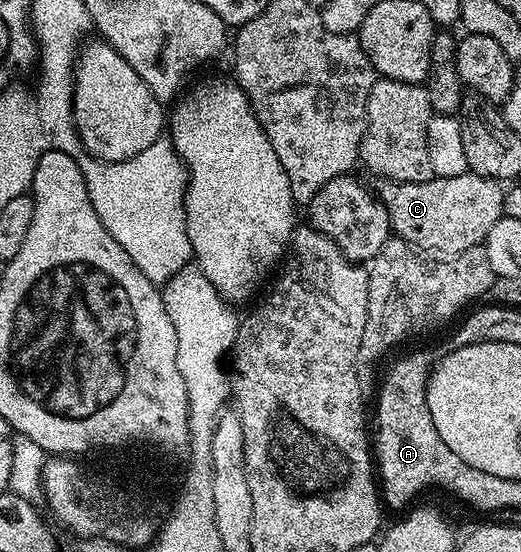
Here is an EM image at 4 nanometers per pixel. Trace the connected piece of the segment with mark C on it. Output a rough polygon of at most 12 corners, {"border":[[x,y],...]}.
{"border":[[466,173],[379,179],[392,232],[439,257],[480,246],[505,187]]}

